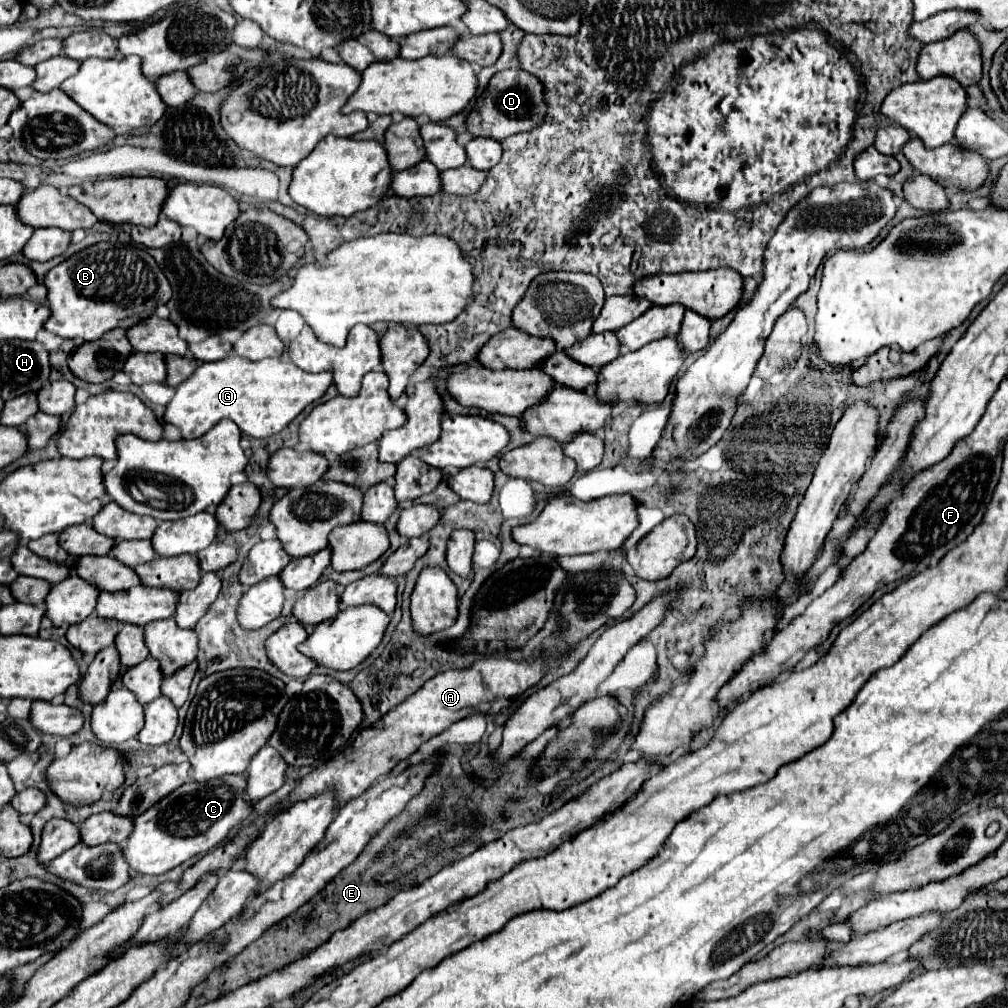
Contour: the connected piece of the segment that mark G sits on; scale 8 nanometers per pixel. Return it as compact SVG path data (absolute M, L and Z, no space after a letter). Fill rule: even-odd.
M228 355L222 361L202 363L182 385L176 387L172 401L166 405L164 423L180 429L182 439L202 437L220 419L232 419L238 429L250 437L270 437L280 433L304 407L322 397L332 383L332 373L308 373L286 359L250 361Z

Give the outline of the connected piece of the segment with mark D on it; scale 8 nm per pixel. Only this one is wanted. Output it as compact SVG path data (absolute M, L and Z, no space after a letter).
M506 69L506 71L498 71L490 79L486 87L486 95L484 93L478 95L474 109L466 117L466 131L472 137L488 137L494 141L502 141L510 135L524 133L540 125L544 113L546 113L546 105L542 99L542 83L536 77L530 77L530 73L522 73L520 69Z

